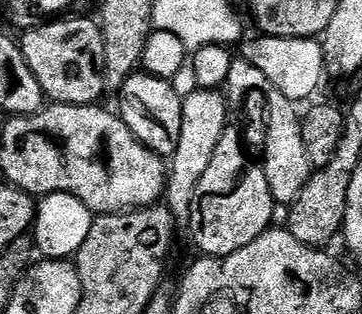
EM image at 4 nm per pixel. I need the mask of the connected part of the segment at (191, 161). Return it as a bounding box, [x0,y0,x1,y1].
[165,88,229,223]

